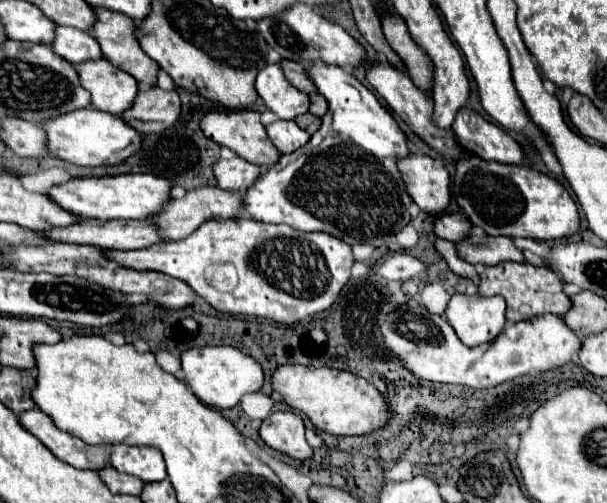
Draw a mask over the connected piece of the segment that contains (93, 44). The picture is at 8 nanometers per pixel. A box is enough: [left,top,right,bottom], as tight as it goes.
[51,26,101,64]

